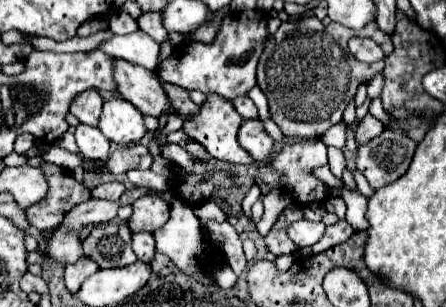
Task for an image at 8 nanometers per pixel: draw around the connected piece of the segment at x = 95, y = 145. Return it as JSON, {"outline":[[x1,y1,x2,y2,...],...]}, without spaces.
{"outline":[[80,123,76,127,76,143,80,153,86,159,92,161,104,161,110,155,110,141,102,135,102,131,98,127,90,127]]}

